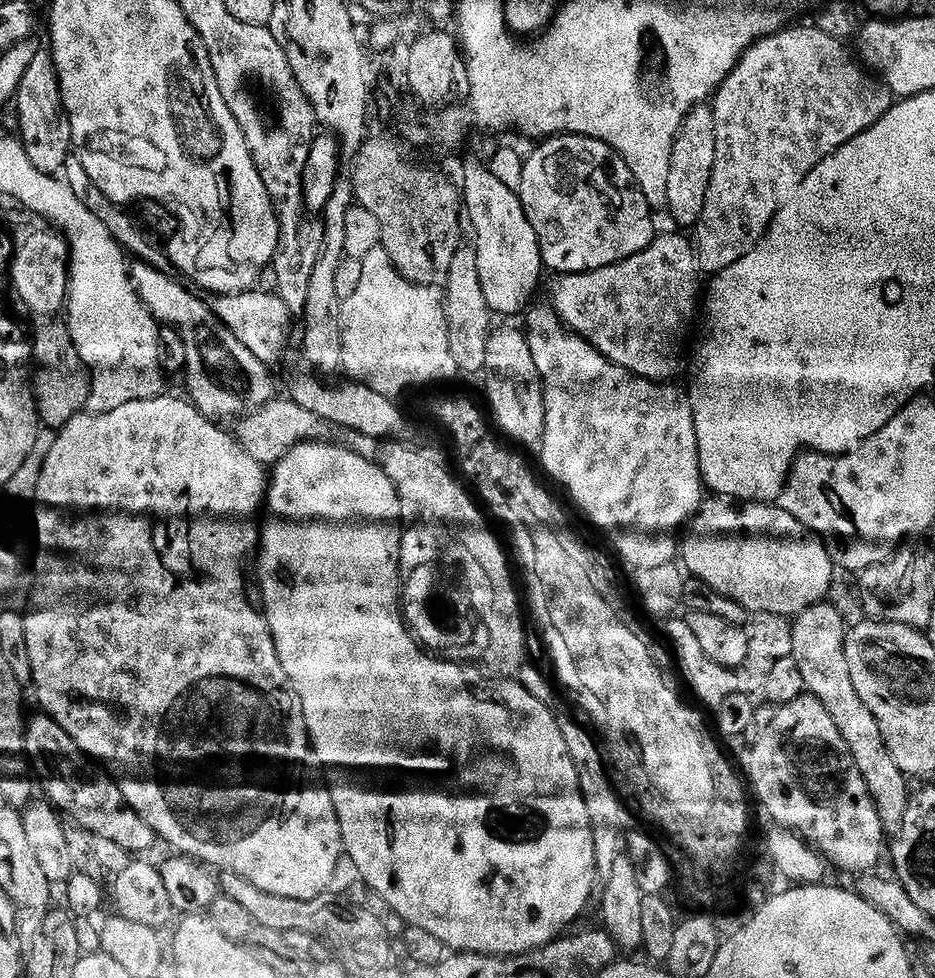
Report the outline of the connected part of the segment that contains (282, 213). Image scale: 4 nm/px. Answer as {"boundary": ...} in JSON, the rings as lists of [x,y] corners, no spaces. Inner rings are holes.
{"boundary":[[[208,6],[206,14],[202,12],[202,24],[206,30],[201,30],[199,34],[208,47],[208,57],[216,71],[222,98],[226,98],[236,121],[242,126],[252,160],[260,171],[280,218],[281,236],[270,272],[276,275],[275,291],[286,302],[292,316],[300,318],[306,310],[310,278],[324,250],[324,221],[309,211],[304,200],[304,175],[310,162],[310,150],[318,135],[315,108],[298,84],[281,37],[275,35],[268,26],[240,22],[234,18],[234,14],[226,16],[222,6],[214,8],[214,12],[212,6]],[[255,80],[276,88],[280,95],[281,104],[276,108],[276,116],[280,119],[277,128],[268,125],[268,116],[260,109],[252,93]]]}

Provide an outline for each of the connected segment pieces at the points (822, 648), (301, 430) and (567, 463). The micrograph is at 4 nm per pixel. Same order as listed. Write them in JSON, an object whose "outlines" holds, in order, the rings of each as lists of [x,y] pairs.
{"outlines":[[[[818,603],[795,617],[791,625],[791,656],[798,662],[798,670],[802,670],[805,689],[826,706],[830,718],[834,718],[834,726],[838,726],[838,734],[842,734],[842,742],[850,746],[854,766],[858,766],[858,774],[862,774],[870,790],[870,798],[878,810],[885,833],[895,834],[906,818],[910,780],[902,770],[898,770],[898,762],[894,762],[894,754],[890,754],[886,738],[882,738],[878,718],[870,714],[866,702],[862,702],[862,698],[858,698],[858,690],[854,690],[854,678],[850,678],[850,666],[846,666],[846,623],[843,614],[830,603]]],[[[288,396],[275,397],[264,408],[241,417],[237,424],[237,428],[234,428],[237,440],[247,449],[252,458],[265,466],[274,466],[296,444],[318,440],[348,448],[352,453],[356,453],[360,457],[366,458],[367,461],[378,465],[383,473],[392,479],[393,476],[396,476],[396,472],[400,470],[400,466],[408,460],[408,451],[412,448],[411,445],[404,443],[398,438],[372,438],[369,435],[362,434],[361,431],[342,426],[341,423],[330,422],[329,419],[320,418],[313,411],[305,410],[302,406],[298,406]]],[[[536,307],[527,309],[526,335],[530,354],[534,354],[534,364],[544,383],[546,426],[538,451],[545,470],[616,543],[621,558],[632,564],[633,569],[673,563],[678,556],[678,533],[699,512],[706,499],[694,414],[687,395],[681,389],[679,392],[675,383],[643,380],[627,372],[595,344],[574,334],[555,307]]]]}

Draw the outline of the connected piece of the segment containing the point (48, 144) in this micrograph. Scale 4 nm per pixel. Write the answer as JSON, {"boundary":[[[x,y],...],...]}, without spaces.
{"boundary":[[[41,50],[34,62],[30,62],[30,70],[26,70],[26,78],[22,78],[22,86],[16,91],[14,108],[20,111],[20,120],[24,123],[24,147],[34,166],[43,172],[59,173],[59,168],[68,160],[68,151],[73,151],[74,145],[72,123],[68,111],[64,109],[60,75],[56,73],[56,61],[51,51]]]}

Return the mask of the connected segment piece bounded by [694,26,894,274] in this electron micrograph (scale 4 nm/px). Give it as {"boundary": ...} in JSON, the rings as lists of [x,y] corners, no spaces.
{"boundary":[[[815,26],[792,27],[785,27],[781,31],[773,32],[770,36],[765,36],[763,40],[757,40],[736,63],[729,76],[720,83],[719,88],[716,89],[716,95],[711,101],[710,107],[714,114],[714,130],[716,131],[714,174],[710,174],[710,190],[706,190],[706,206],[702,210],[702,218],[694,225],[694,233],[696,232],[694,247],[696,259],[700,262],[701,273],[715,274],[734,266],[734,262],[742,259],[754,245],[763,240],[769,226],[772,225],[772,219],[778,214],[778,210],[783,204],[798,190],[798,186],[802,186],[806,174],[810,174],[810,170],[814,170],[814,166],[821,164],[827,156],[834,154],[834,150],[846,146],[846,142],[850,142],[854,138],[858,138],[858,134],[870,130],[870,126],[877,124],[893,106],[892,91],[884,85],[883,80],[873,75],[853,53],[853,57],[848,53],[849,45],[845,41],[830,38],[830,34],[822,34],[822,30],[818,30]]]}

